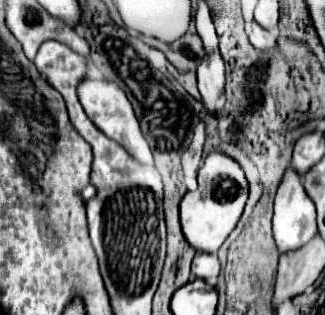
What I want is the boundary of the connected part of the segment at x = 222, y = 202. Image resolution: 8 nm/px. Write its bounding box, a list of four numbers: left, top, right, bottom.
[180,152,248,252]

